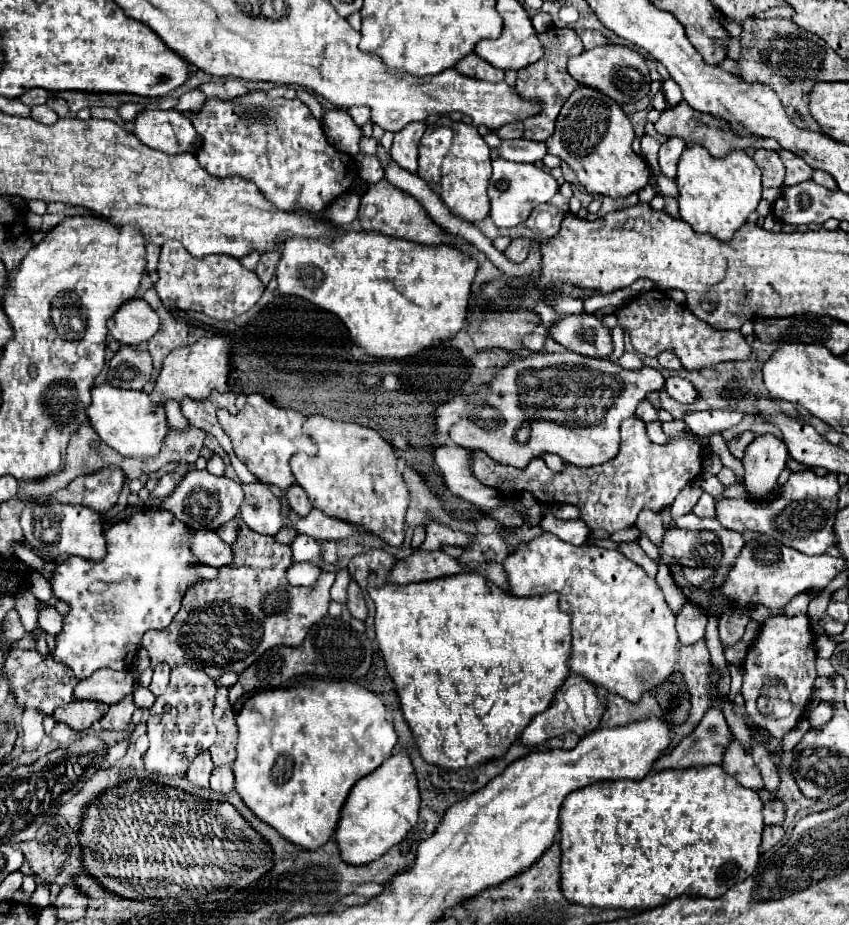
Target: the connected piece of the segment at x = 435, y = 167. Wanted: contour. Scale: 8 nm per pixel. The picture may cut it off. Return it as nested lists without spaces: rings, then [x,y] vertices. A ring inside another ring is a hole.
[[[442,116],[434,126],[428,126],[418,152],[418,176],[426,180],[426,184],[444,200],[454,216],[478,222],[490,214],[490,198],[486,194],[492,174],[490,148],[480,138],[476,126]]]

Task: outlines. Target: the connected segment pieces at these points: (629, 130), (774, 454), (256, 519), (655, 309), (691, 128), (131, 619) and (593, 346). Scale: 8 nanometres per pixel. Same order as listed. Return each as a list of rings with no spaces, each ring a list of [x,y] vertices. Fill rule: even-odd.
[[[578,86],[562,106],[554,134],[546,140],[548,154],[558,156],[578,176],[590,194],[626,198],[648,186],[650,172],[646,162],[632,150],[634,128],[622,108],[598,90]]]
[[[774,434],[758,436],[742,458],[744,486],[752,496],[766,496],[776,488],[776,478],[784,470],[788,452],[780,438]]]
[[[242,484],[244,502],[240,516],[244,524],[260,534],[274,536],[282,528],[280,500],[264,484]]]
[[[652,290],[634,296],[624,308],[616,310],[618,324],[630,334],[632,346],[642,356],[658,356],[664,350],[672,350],[686,370],[700,370],[718,362],[740,362],[752,352],[748,342],[738,330],[714,330],[706,322],[698,320],[686,306],[676,304],[666,292]]]
[[[680,102],[676,106],[670,106],[666,108],[662,114],[660,114],[660,120],[654,124],[656,126],[656,132],[662,134],[662,136],[678,136],[678,138],[684,138],[686,144],[700,144],[704,146],[712,156],[726,156],[728,152],[732,150],[746,150],[750,148],[752,140],[754,138],[742,138],[734,132],[730,132],[728,124],[710,116],[710,114],[700,114],[696,110],[692,110],[686,102]]]
[[[170,510],[136,512],[106,528],[104,538],[106,558],[102,562],[68,558],[50,576],[54,596],[70,606],[64,616],[64,628],[56,636],[58,644],[52,656],[70,666],[78,680],[88,678],[100,668],[128,670],[144,632],[170,626],[186,590],[202,582],[202,576],[190,570],[200,560],[190,550],[186,524],[174,518]],[[100,582],[104,588],[98,586]]]
[[[592,314],[558,318],[556,326],[550,328],[550,336],[566,350],[590,358],[608,358],[614,350],[610,330]]]

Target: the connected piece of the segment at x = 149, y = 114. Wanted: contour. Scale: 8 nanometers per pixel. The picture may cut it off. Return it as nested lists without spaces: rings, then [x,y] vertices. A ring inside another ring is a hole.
[[[144,110],[136,116],[138,140],[166,154],[182,154],[200,150],[202,138],[194,130],[188,116],[178,110]]]

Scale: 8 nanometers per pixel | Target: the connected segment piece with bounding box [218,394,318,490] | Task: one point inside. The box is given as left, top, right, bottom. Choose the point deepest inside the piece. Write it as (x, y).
(265, 437)

